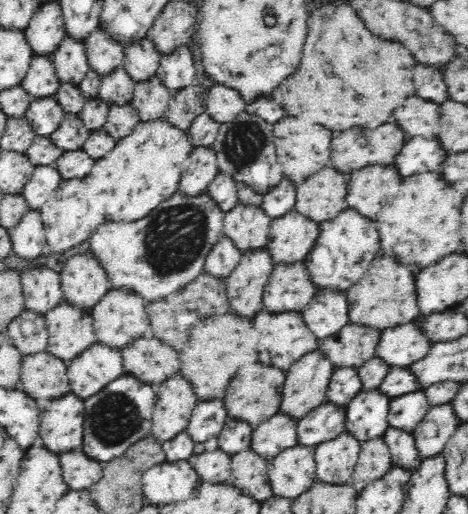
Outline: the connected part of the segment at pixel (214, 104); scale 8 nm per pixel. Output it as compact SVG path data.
M214 84L207 97L206 113L214 122L226 124L234 122L248 104L243 101L236 90L224 85Z

